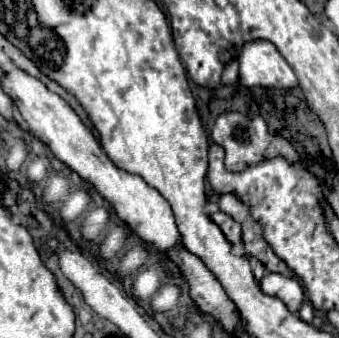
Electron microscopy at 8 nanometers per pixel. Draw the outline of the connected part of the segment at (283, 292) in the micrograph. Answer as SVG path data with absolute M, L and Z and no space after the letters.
M268 272L260 280L260 288L262 288L264 294L280 298L288 306L290 312L298 312L304 304L304 290L302 290L302 284L296 278L288 278L288 276L282 276L282 274Z

